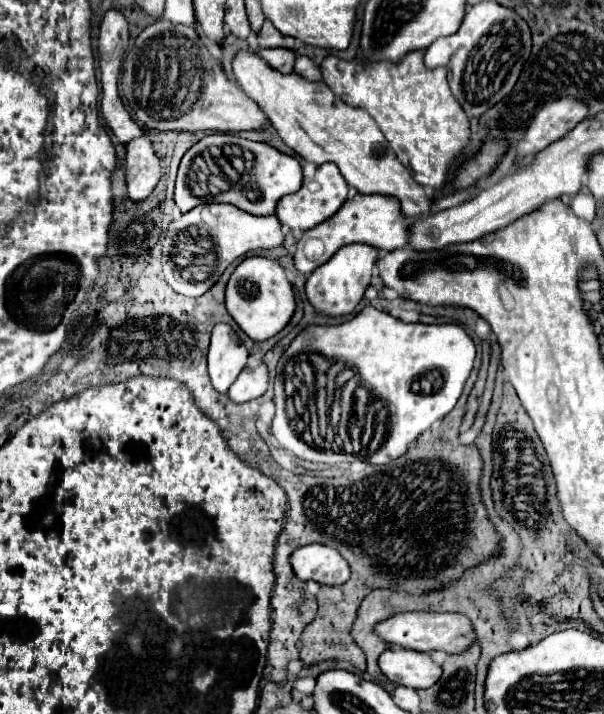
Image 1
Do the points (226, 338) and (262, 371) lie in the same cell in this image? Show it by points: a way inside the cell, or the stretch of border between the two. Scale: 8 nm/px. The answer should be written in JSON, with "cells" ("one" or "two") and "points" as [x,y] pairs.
{"cells":"two","points":[[228,393],[230,386],[236,382],[242,370],[247,368],[247,365]]}

